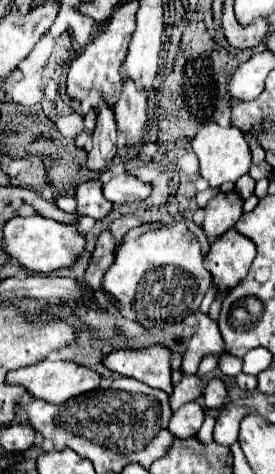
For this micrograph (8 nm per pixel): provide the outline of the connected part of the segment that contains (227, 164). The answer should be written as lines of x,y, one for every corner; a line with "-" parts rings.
204,123
196,137
192,139
192,149
200,159
200,175
210,183
210,187
220,187
230,181
236,183
242,175
246,175
252,167
250,147
244,141
244,135
238,127
220,127
218,123

